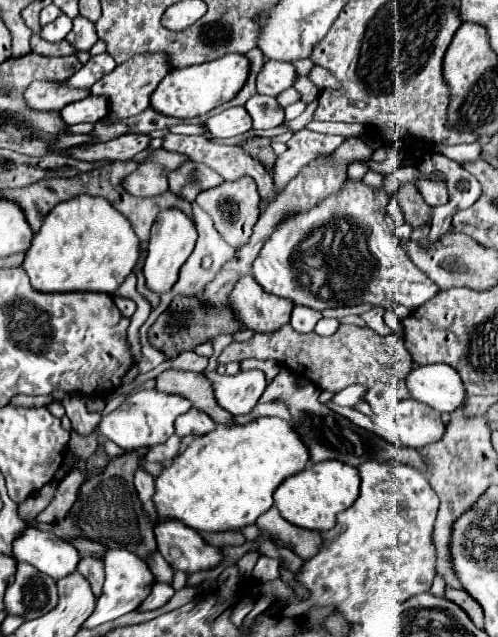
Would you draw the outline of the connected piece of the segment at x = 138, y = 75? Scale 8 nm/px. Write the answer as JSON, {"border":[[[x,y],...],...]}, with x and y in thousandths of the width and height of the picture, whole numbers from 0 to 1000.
{"border":[[[289,83],[289,86],[273,86],[265,93],[257,93],[245,102],[233,102],[233,108],[217,118],[209,118],[197,130],[185,133],[185,146],[189,149],[213,149],[221,155],[221,190],[233,187],[249,187],[249,184],[265,184],[285,177],[293,168],[301,168],[301,149],[313,143],[317,130],[333,121],[333,115],[341,111],[341,93],[333,93],[337,86],[329,83]]]}

